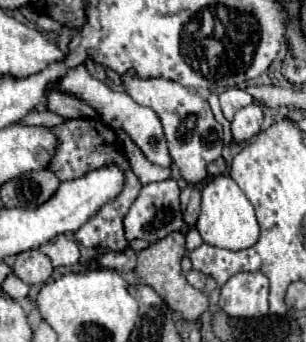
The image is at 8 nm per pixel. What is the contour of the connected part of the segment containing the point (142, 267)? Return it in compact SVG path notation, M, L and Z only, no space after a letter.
M172 232L166 238L152 242L146 250L138 252L136 274L140 276L140 280L144 284L152 286L174 312L180 312L184 320L196 320L196 318L200 318L202 312L206 312L208 298L206 298L204 292L188 286L188 280L186 280L186 276L184 276L184 272L180 268L180 260L182 260L184 252L186 252L184 234L182 232Z

